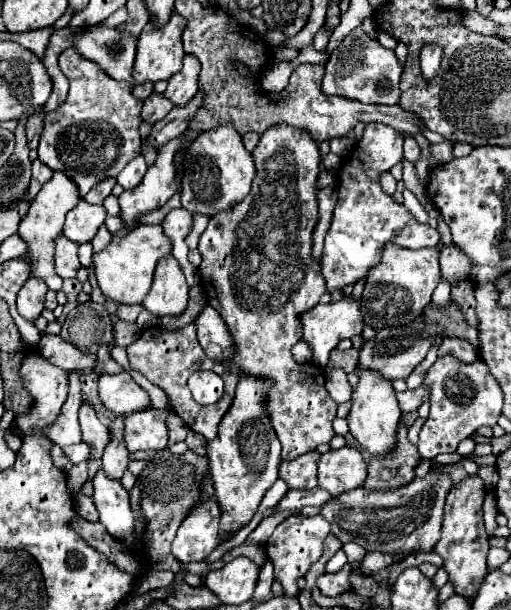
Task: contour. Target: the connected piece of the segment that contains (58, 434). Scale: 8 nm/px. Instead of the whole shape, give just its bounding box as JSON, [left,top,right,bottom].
[46,372,82,448]

